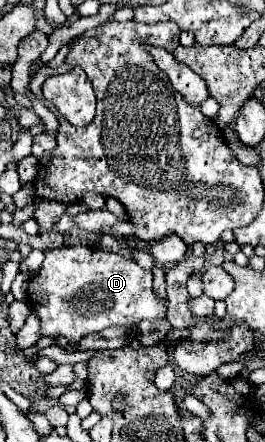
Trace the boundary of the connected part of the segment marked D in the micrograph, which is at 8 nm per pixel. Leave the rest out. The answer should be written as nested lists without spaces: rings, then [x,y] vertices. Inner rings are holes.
[[[99,246],[45,250],[45,262],[31,278],[27,294],[31,308],[41,318],[41,334],[65,336],[69,344],[109,326],[135,326],[143,320],[161,322],[167,316],[167,302],[153,292],[151,270]]]

